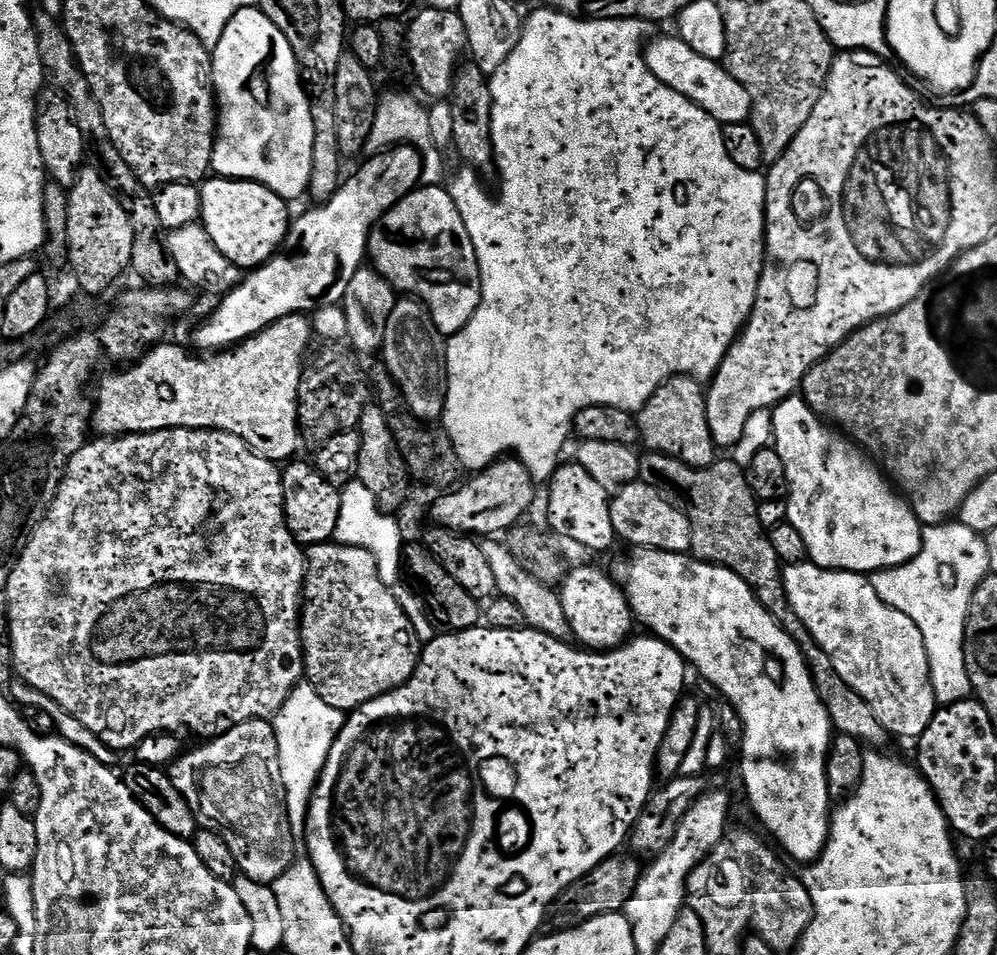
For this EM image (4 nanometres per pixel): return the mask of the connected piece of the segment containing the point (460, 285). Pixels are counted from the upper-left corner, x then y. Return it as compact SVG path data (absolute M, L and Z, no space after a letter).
M421 186L402 198L377 222L368 235L367 259L371 267L387 278L397 293L418 297L434 318L434 326L440 335L447 338L458 334L474 318L474 310L480 305L480 271L474 254L474 242L466 234L466 222L454 206L454 198L444 186Z

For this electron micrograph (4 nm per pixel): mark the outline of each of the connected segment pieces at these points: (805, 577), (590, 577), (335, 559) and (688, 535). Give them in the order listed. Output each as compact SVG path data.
M811 562L789 564L782 575L794 614L798 614L814 642L830 654L834 670L842 674L842 682L870 702L874 718L886 726L889 737L905 736L912 741L919 738L938 707L922 630L902 610L882 602L867 575L835 572Z
M584 564L581 568L573 567L568 575L564 578L564 583L559 585L558 593L562 608L566 612L566 621L569 622L572 636L579 641L585 649L588 650L611 650L619 648L633 635L632 624L634 617L632 608L628 605L628 598L624 594L624 589L619 583L616 584L600 568L591 568L590 565Z
M337 542L307 545L304 598L300 605L304 675L307 683L318 690L322 702L330 702L334 710L347 714L382 694L401 688L420 665L422 640L416 637L416 628L394 593L379 577L378 566L370 550Z
M639 482L616 489L610 500L610 522L614 522L617 537L632 548L691 553L692 523L687 511L679 503L671 504L658 489L656 484Z

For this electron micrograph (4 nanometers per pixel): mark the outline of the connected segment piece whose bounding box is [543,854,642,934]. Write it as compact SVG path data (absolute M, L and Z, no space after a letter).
M624 854L609 856L590 874L578 878L548 907L548 915L544 918L543 931L551 934L553 932L565 932L571 928L577 928L599 916L605 916L611 912L623 913L626 902L634 894L642 875L641 861L636 858L627 860Z

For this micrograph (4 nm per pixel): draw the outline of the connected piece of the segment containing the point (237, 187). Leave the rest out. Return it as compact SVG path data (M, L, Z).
M208 178L199 189L202 198L199 223L203 224L206 234L210 234L210 242L214 242L230 262L242 270L255 270L280 251L290 227L289 201L253 180Z

